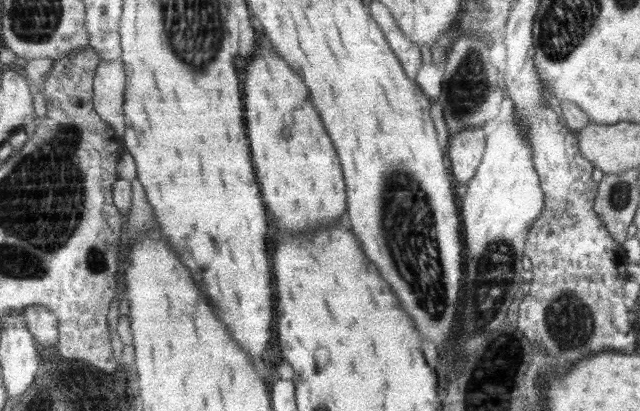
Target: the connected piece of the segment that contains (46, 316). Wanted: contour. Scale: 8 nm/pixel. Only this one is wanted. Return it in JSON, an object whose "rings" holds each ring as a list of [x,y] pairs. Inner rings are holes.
{"rings":[[[33,304],[23,311],[26,324],[36,339],[38,346],[57,346],[60,338],[58,317],[43,304]]]}

